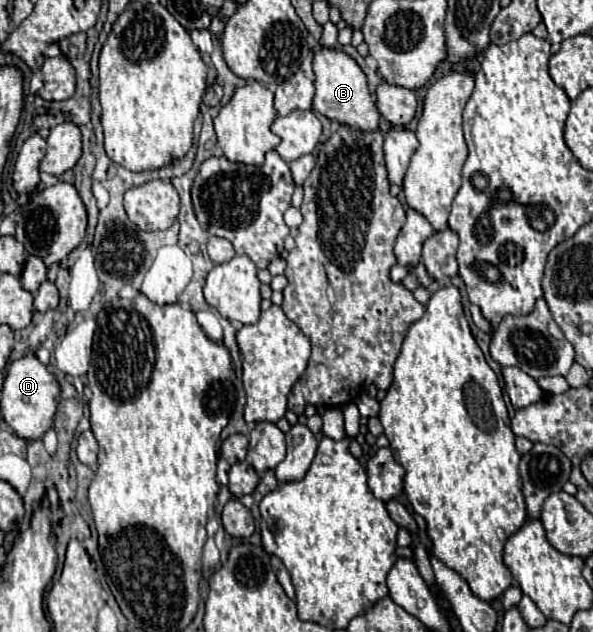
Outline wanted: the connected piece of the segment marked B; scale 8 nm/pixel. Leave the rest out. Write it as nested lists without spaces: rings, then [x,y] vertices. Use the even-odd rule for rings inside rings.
[[[321,48],[321,52],[317,52],[313,58],[313,70],[315,70],[313,110],[327,116],[329,120],[337,120],[339,124],[347,124],[355,130],[379,130],[381,114],[375,106],[375,100],[369,94],[363,70],[351,56],[347,56],[341,50]]]

